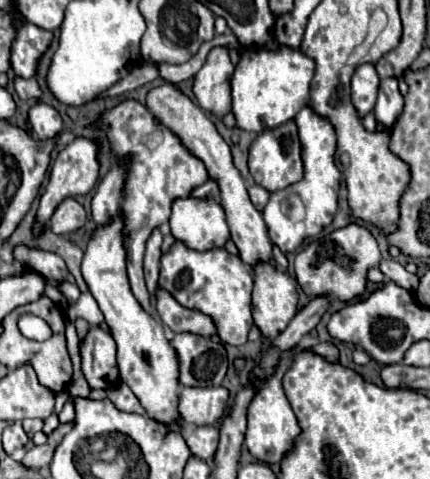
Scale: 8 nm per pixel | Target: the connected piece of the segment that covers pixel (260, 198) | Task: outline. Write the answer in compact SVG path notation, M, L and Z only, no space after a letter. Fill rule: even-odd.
M251 186L249 188L249 198L251 198L251 202L253 202L253 206L261 212L263 208L265 208L265 204L267 204L267 200L269 200L269 192L267 190L263 190L261 186Z

